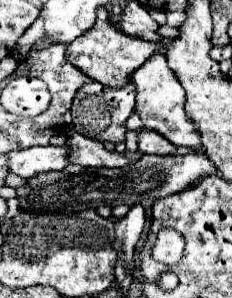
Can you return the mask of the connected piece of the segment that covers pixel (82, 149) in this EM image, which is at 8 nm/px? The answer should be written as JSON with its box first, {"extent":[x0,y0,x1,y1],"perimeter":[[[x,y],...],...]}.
{"extent":[67,134,141,168],"perimeter":[[[73,134],[67,140],[67,146],[71,146],[71,162],[79,164],[79,166],[87,166],[87,168],[123,168],[129,164],[135,164],[137,160],[141,160],[141,152],[109,152],[101,146],[101,142],[91,140],[87,136],[81,134]]]}

